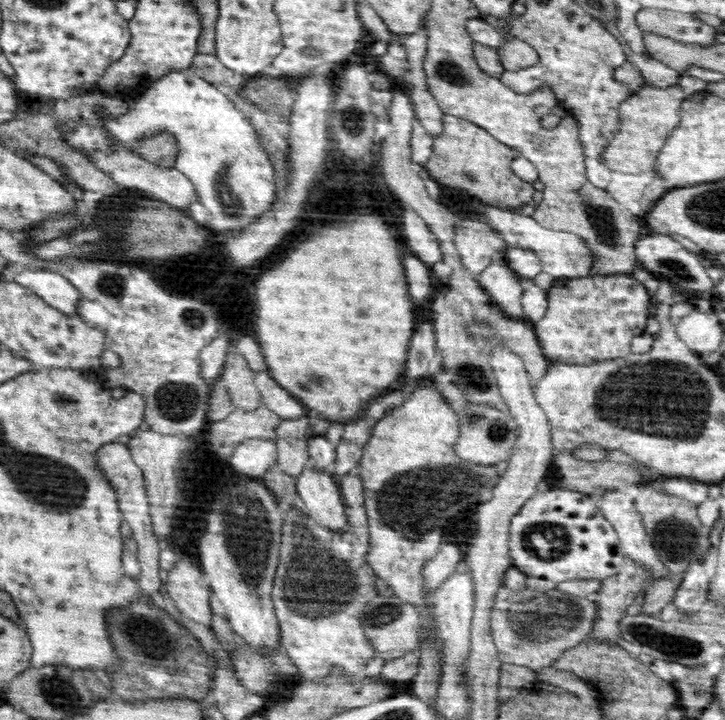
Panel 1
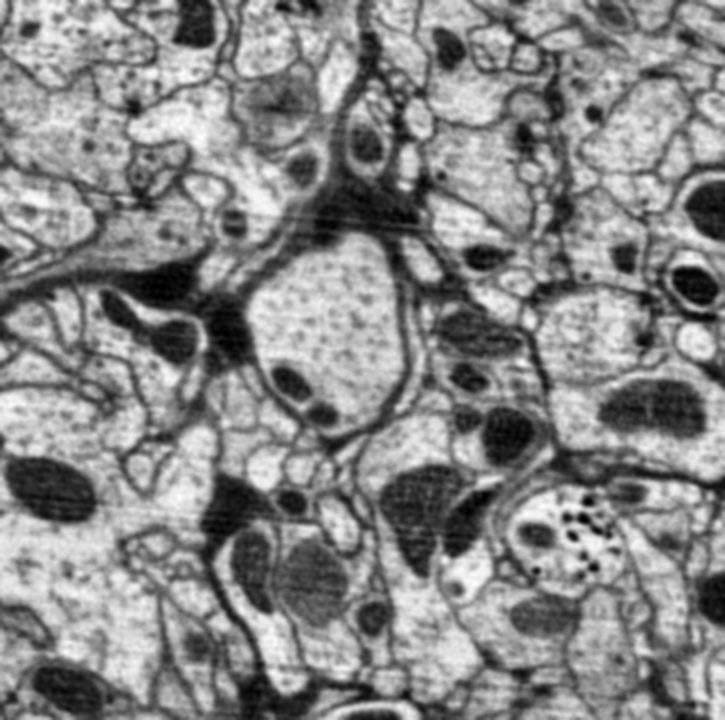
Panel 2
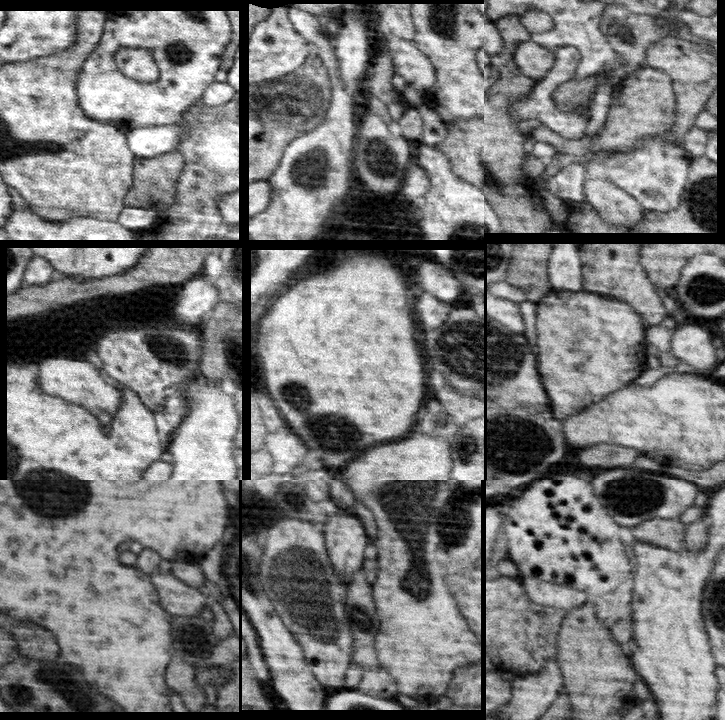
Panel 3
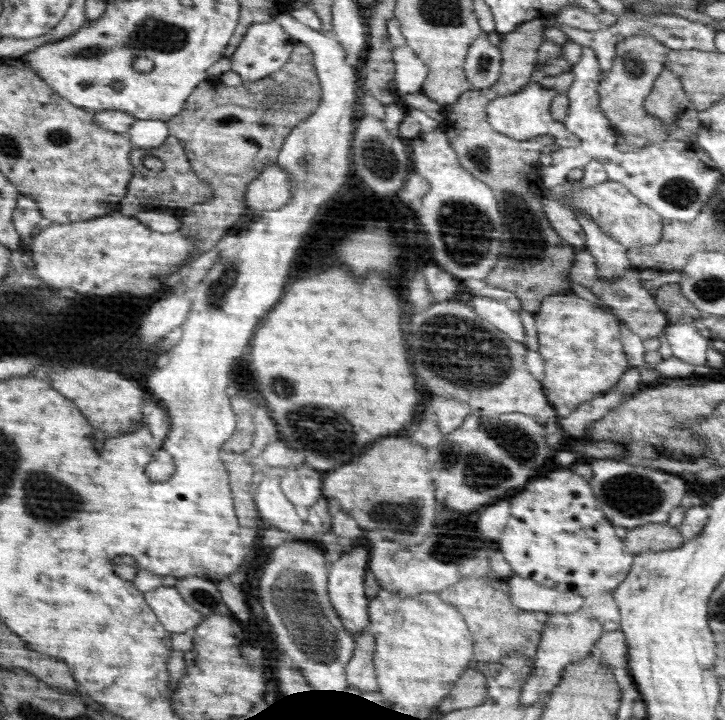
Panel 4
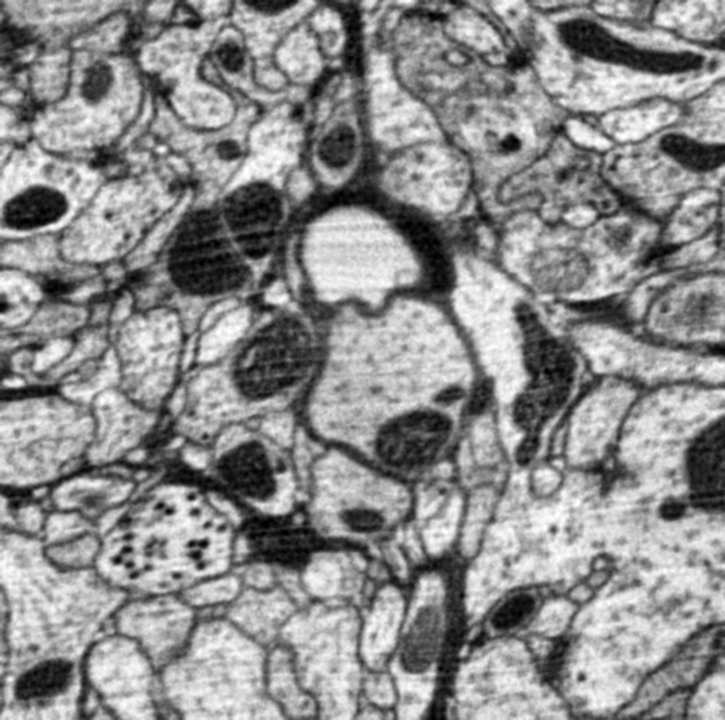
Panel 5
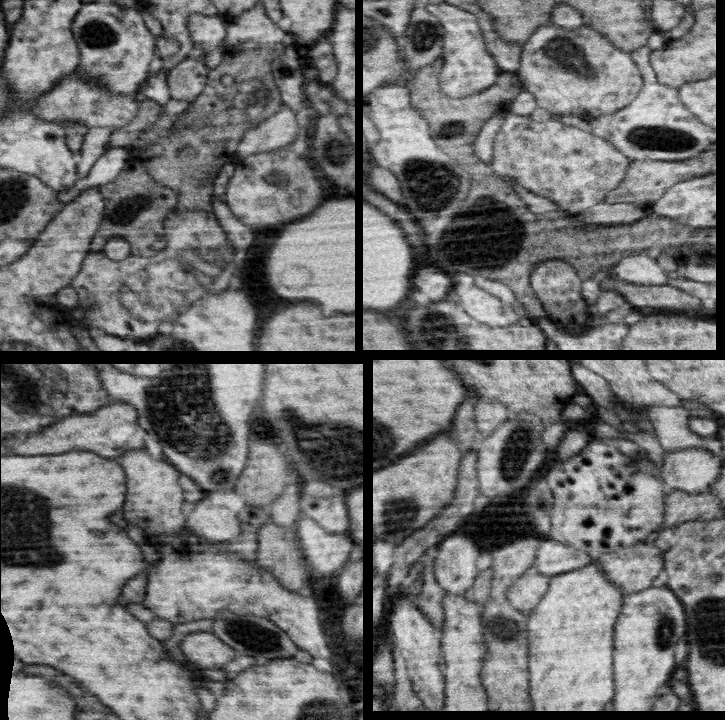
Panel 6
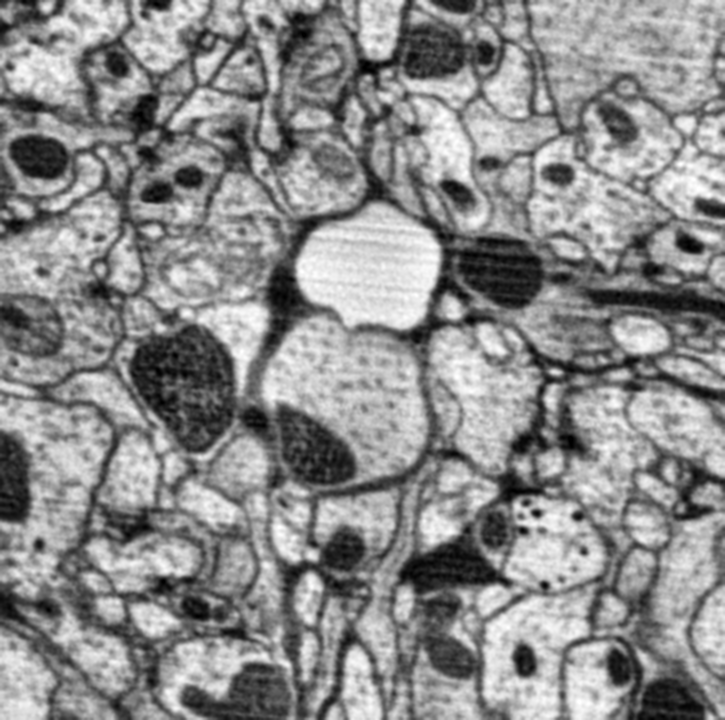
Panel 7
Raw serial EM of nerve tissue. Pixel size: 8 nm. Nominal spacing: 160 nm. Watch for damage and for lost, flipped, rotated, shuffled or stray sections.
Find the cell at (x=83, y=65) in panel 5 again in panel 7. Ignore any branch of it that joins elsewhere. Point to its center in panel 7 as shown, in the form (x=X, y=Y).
(x=627, y=138)

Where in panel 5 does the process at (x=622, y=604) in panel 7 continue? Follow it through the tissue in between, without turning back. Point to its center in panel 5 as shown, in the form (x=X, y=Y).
(x=160, y=622)

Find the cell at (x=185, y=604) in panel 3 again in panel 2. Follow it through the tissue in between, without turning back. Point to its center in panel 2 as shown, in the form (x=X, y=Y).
(x=198, y=597)

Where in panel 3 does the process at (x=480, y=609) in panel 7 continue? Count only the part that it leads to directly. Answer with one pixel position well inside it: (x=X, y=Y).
(x=547, y=594)

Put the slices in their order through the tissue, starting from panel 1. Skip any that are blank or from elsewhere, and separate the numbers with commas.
1, 2, 3, 4, 5, 6, 7

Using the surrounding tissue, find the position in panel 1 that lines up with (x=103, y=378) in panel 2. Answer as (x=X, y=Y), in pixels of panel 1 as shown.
(x=101, y=375)

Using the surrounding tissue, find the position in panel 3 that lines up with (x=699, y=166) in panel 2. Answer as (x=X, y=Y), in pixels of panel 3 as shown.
(x=691, y=159)

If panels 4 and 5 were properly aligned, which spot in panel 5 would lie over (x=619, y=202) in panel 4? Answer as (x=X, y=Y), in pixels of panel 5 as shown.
(x=103, y=211)

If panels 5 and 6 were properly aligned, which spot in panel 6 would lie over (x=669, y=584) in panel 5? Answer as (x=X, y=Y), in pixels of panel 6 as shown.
(x=72, y=622)

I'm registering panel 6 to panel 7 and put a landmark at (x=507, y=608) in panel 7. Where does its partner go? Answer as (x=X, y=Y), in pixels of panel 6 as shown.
(x=557, y=571)

